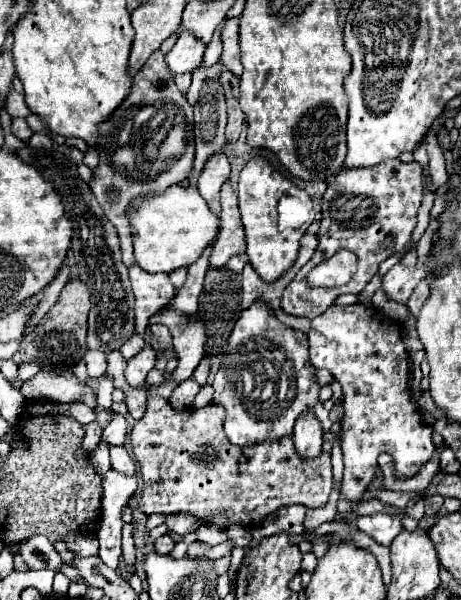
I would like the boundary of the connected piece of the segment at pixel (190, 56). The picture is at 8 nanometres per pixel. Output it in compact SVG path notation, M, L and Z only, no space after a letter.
M184 30L182 34L178 34L178 42L174 44L174 48L166 54L166 64L172 74L192 72L202 64L204 50L206 44L200 38L196 38L192 32Z

